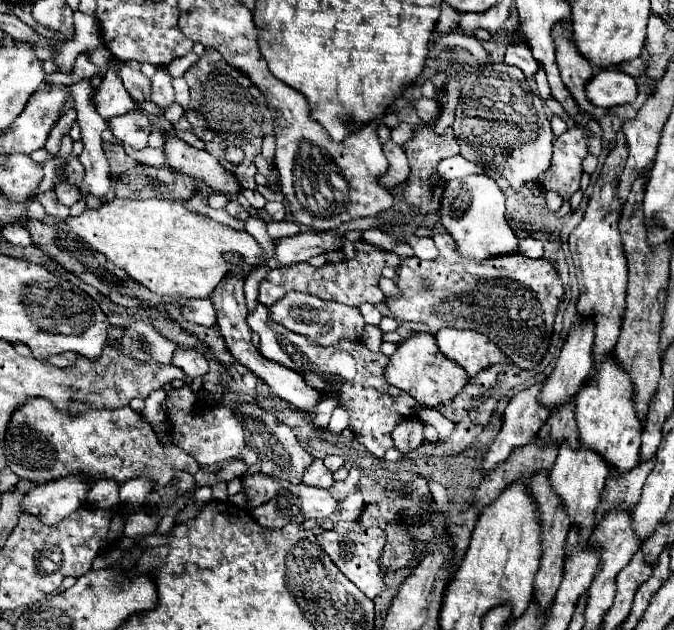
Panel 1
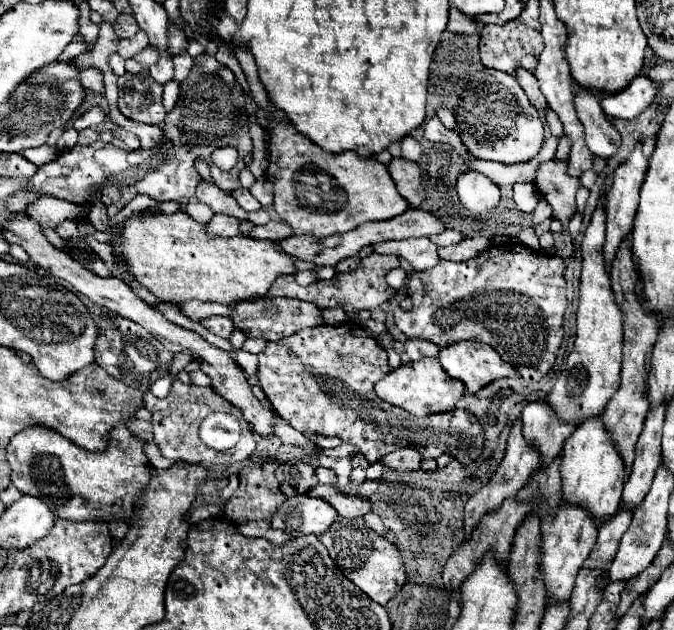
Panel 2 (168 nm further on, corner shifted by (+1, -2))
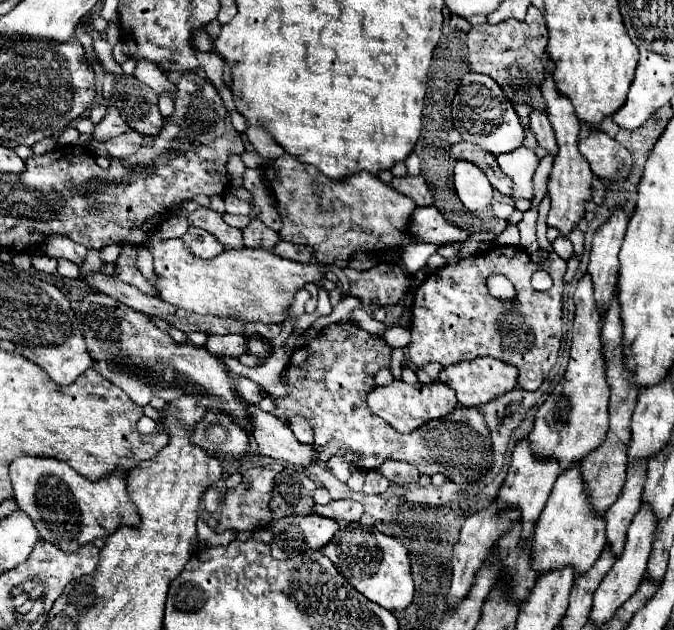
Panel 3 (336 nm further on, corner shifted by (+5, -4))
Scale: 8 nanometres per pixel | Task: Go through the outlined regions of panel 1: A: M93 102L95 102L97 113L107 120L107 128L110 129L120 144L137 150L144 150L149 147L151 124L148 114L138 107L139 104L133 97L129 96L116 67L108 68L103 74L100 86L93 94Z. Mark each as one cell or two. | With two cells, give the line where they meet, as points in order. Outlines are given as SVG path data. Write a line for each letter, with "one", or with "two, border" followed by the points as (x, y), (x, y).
A: two, border (139, 108), (114, 115), (107, 120)

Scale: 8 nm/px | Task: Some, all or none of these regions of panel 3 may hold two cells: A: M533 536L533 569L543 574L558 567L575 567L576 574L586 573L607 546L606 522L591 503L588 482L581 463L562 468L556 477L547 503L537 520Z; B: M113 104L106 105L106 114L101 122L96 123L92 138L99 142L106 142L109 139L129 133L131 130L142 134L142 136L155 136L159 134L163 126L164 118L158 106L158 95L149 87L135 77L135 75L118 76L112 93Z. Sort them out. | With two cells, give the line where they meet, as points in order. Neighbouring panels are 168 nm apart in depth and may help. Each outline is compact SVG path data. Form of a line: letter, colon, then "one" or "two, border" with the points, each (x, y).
A: one
B: two, border (114, 104), (120, 116), (132, 129)

